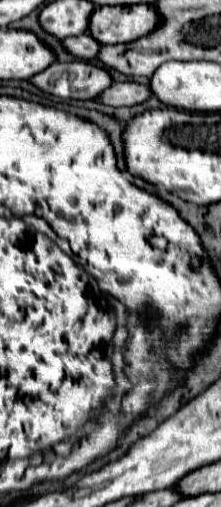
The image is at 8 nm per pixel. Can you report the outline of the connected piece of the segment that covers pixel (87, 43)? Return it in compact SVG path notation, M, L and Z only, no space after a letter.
M88 33L86 35L76 35L76 37L68 37L66 41L64 41L64 45L66 45L66 49L72 53L72 55L76 55L76 57L80 57L80 59L84 59L84 61L94 61L96 57L98 57L98 53L100 53L100 49L102 49L102 43L98 43L94 37L90 37Z

